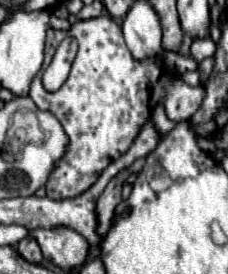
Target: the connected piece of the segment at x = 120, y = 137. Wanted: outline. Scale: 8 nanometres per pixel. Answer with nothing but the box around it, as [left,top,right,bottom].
[30,17,206,199]

